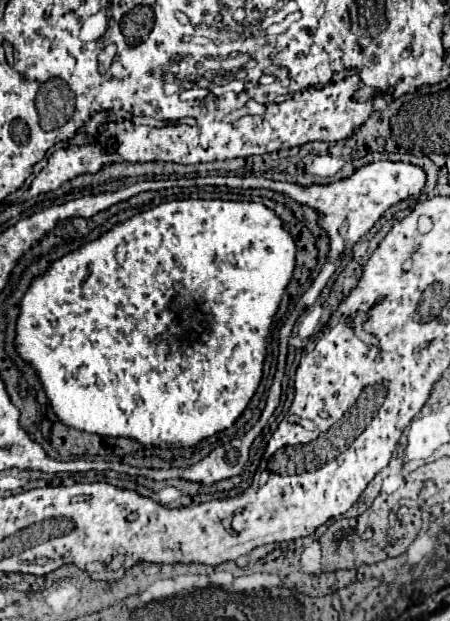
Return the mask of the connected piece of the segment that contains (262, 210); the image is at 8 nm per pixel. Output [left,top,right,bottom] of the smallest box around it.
[16,200,296,448]

